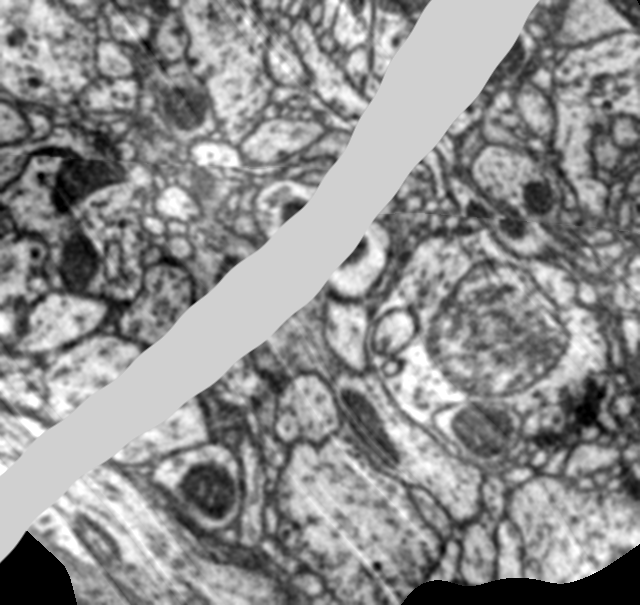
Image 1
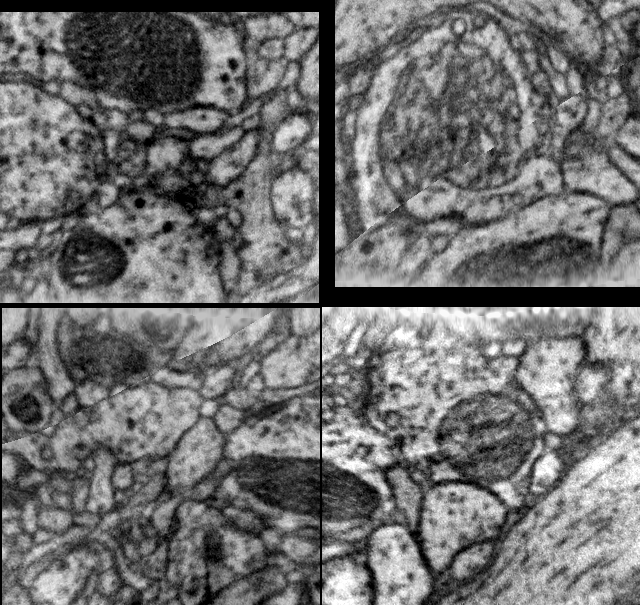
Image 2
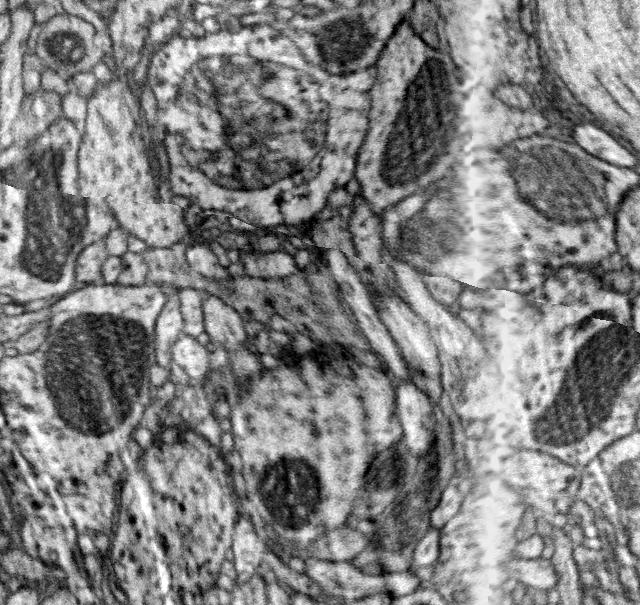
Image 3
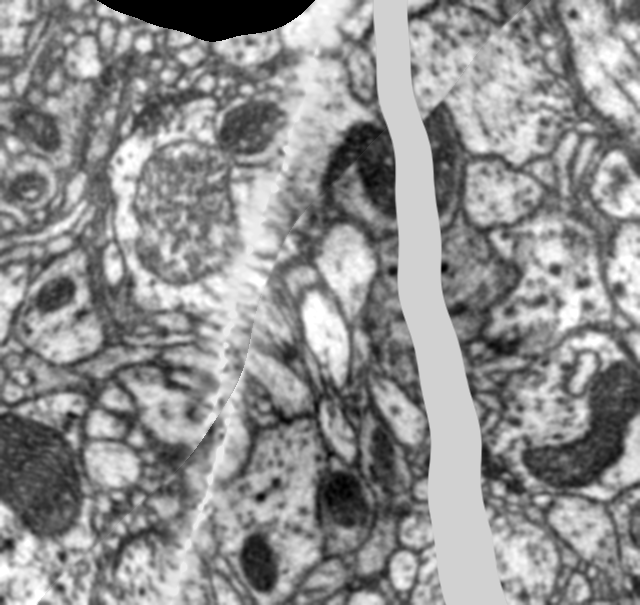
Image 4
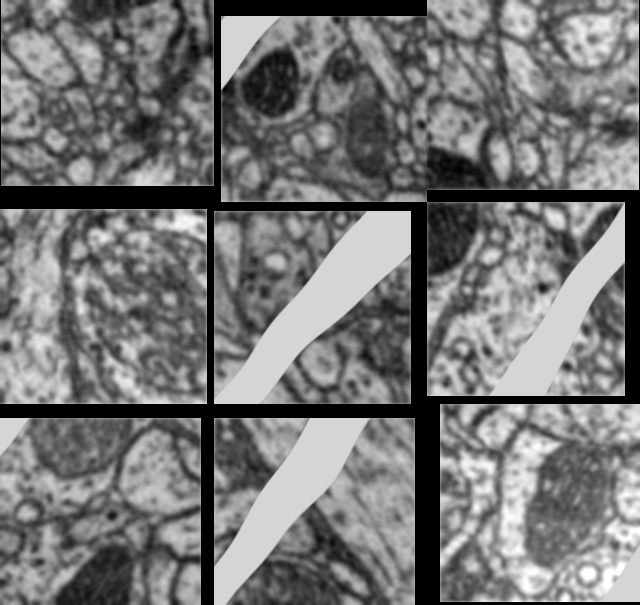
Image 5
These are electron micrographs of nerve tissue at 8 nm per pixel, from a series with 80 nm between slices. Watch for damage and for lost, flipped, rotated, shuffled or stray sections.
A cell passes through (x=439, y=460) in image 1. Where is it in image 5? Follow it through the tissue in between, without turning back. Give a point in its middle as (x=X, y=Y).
(x=558, y=486)

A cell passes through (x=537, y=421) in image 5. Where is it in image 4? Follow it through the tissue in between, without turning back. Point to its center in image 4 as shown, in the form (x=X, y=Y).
(x=364, y=77)

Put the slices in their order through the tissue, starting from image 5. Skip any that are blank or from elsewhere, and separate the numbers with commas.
5, 2, 3, 4, 1

